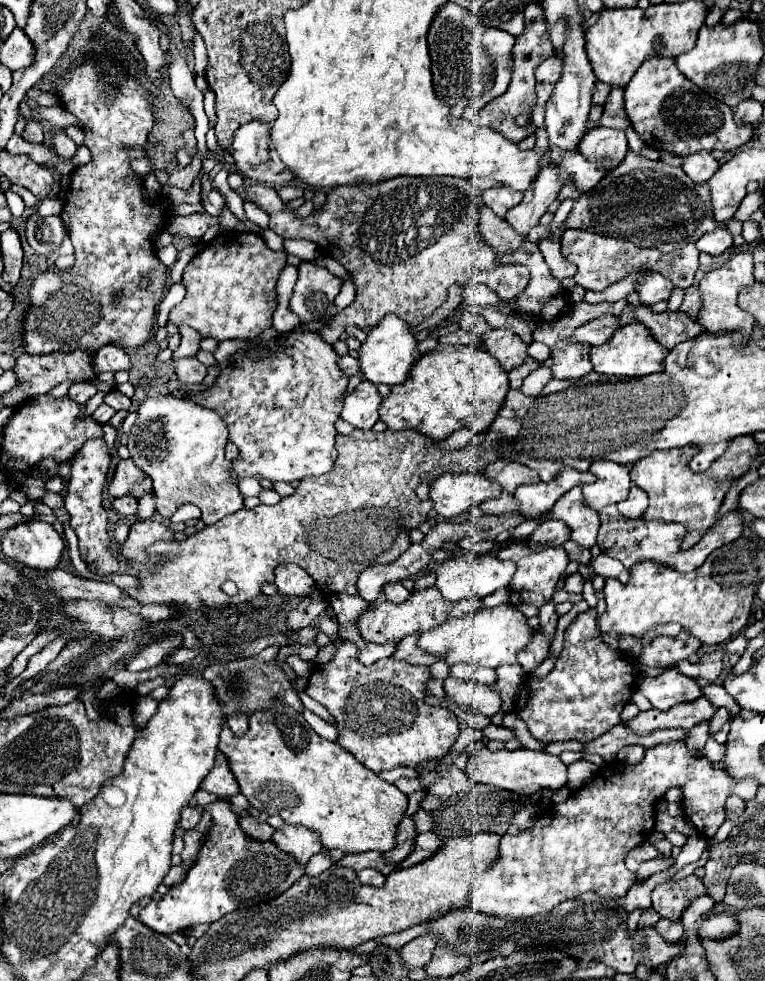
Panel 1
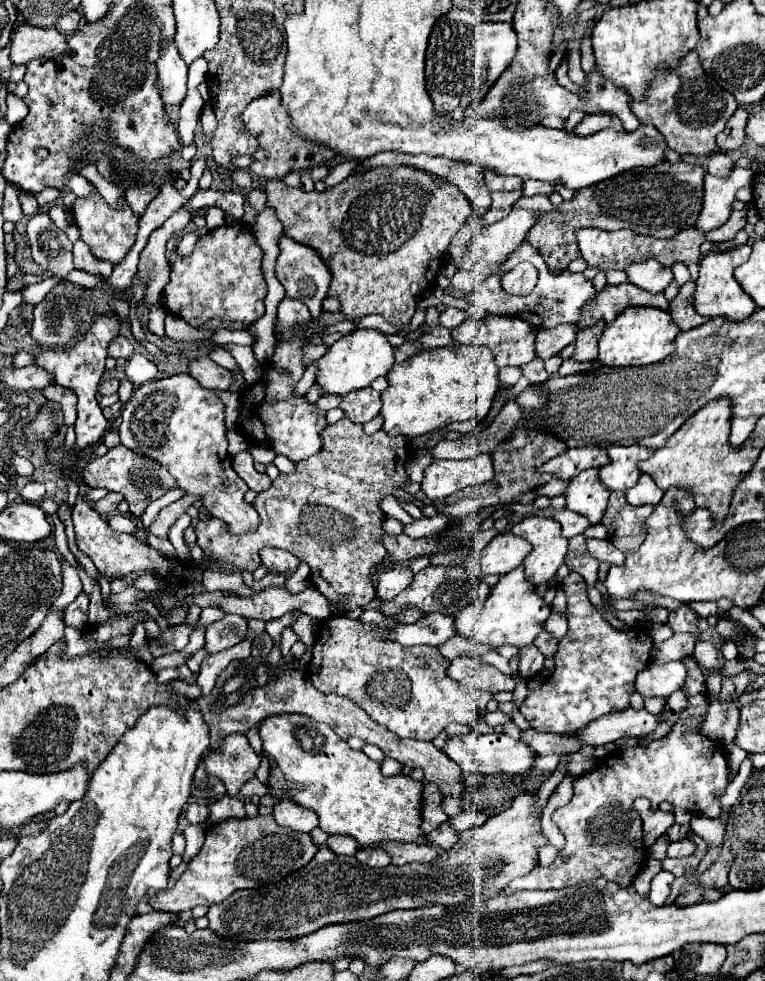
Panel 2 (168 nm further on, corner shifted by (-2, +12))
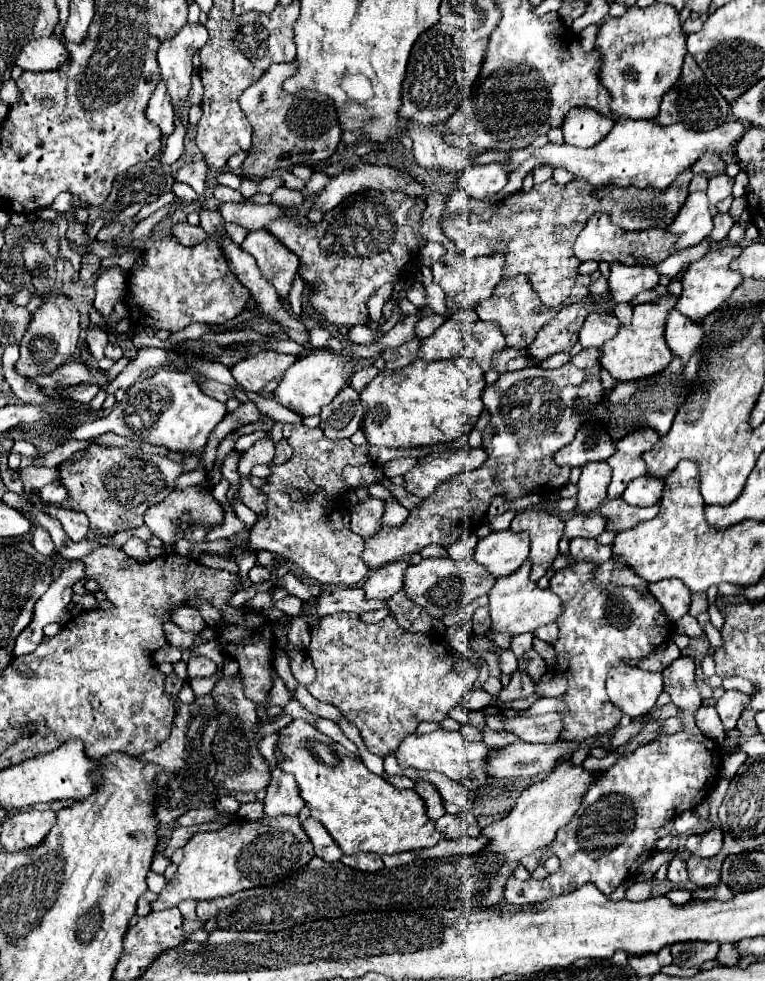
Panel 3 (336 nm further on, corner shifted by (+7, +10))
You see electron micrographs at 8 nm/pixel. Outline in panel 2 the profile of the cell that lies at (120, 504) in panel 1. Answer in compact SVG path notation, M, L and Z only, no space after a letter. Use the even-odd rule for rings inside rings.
M109 492L105 498L101 498L99 502L93 504L93 510L99 514L111 514L117 508L117 502L121 502L123 496L117 496L115 492Z

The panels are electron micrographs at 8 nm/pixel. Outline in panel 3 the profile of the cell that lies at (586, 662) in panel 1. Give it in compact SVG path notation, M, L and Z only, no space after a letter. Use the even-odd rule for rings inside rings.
M580 562L572 568L558 570L550 578L550 590L560 596L564 606L564 612L556 620L560 638L552 646L556 652L556 670L562 670L568 680L568 690L560 696L560 700L568 706L568 712L560 714L564 722L560 738L564 740L584 740L620 724L622 714L608 700L604 690L608 670L628 664L628 660L646 658L656 644L670 638L672 626L652 594L614 584L600 588L592 580L592 570L592 562Z

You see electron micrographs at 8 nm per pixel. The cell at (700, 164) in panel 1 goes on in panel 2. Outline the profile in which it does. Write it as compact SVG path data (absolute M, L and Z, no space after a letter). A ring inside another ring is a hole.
M717 152L717 154L709 154L709 174L713 176L729 176L733 170L733 160L725 154L725 152Z

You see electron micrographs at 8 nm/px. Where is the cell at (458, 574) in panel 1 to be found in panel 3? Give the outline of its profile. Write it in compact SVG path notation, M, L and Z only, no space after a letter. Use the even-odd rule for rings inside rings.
M512 530L490 532L478 540L476 562L484 566L492 576L508 576L528 558L528 534L516 534Z

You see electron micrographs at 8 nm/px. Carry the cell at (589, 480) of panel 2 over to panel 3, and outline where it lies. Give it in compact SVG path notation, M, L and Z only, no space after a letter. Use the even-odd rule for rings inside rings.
M588 462L578 480L578 512L596 512L606 502L606 488L610 482L610 468L606 462Z

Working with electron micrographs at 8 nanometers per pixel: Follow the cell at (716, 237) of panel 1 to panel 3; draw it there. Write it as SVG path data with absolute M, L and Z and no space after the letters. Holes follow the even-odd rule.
M716 214L714 216L714 230L710 234L712 242L722 242L726 240L728 230L734 226L734 218L730 214Z

